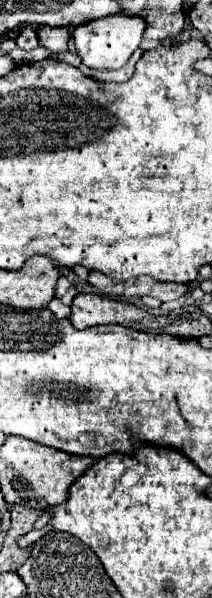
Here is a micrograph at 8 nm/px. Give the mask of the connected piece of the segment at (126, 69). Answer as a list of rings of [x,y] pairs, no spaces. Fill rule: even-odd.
[[[137,49],[133,55],[131,55],[131,59],[127,61],[127,65],[123,65],[123,69],[117,69],[117,71],[95,71],[97,75],[95,75],[95,79],[99,79],[99,81],[113,81],[113,83],[123,83],[123,81],[127,81],[131,75],[133,75],[133,69],[135,69],[135,63],[137,63],[137,59],[141,57],[141,49]]]

